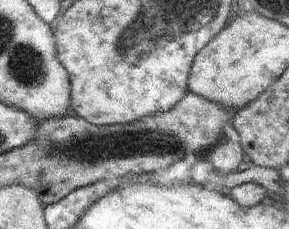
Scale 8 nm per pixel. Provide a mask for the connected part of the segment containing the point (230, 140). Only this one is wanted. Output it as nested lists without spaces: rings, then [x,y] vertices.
[[[228,124],[224,128],[224,137],[216,146],[209,149],[206,158],[220,174],[227,175],[237,172],[244,154],[237,130]]]

